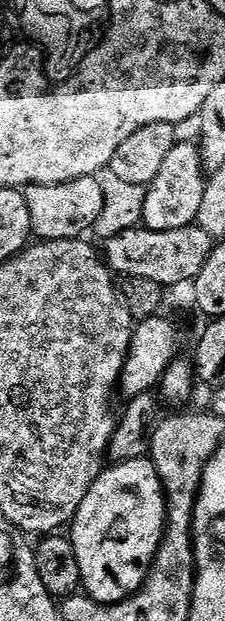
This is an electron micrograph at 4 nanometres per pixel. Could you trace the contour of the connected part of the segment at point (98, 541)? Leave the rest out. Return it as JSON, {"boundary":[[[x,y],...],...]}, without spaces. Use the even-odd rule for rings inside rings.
{"boundary":[[[141,457],[103,468],[68,529],[80,563],[81,588],[102,605],[126,601],[137,593],[158,554],[165,526],[166,492],[150,460]]]}

